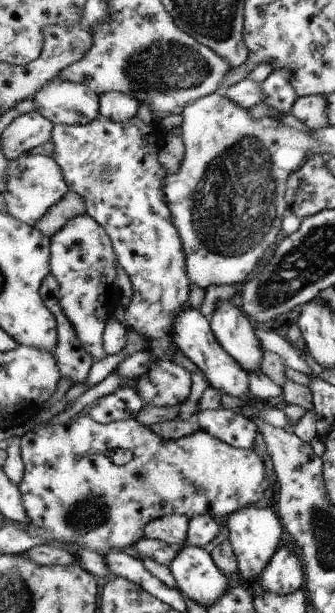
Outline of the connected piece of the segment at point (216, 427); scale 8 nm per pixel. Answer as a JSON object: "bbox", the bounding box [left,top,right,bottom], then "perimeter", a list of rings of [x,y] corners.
{"bbox":[194,410,258,450],"perimeter":[[[234,410],[196,411],[194,419],[197,420],[200,430],[226,442],[235,448],[249,450],[254,447],[258,432],[258,421],[255,418],[245,418]]]}

